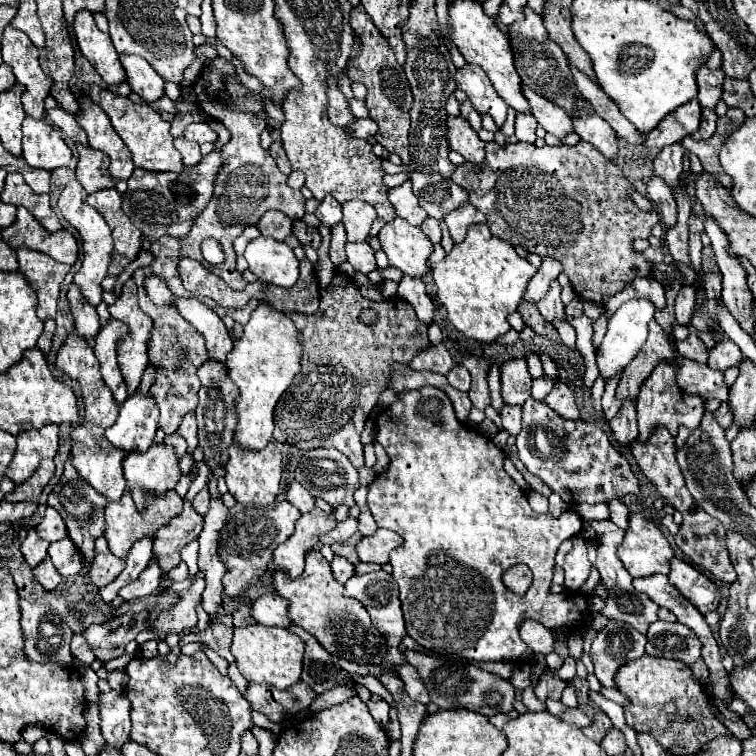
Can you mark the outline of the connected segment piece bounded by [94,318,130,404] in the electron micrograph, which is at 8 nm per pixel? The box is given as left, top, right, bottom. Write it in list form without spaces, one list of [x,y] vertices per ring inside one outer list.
[[[110,318],[108,324],[102,326],[94,338],[94,354],[100,360],[102,378],[108,384],[108,388],[112,390],[114,400],[118,404],[122,404],[128,396],[126,382],[122,380],[122,372],[118,366],[118,342],[122,338],[126,338],[128,332],[130,330],[126,330],[126,326],[122,326],[122,322]]]

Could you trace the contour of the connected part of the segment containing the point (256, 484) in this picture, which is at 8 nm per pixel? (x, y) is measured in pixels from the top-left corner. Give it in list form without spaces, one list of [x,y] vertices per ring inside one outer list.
[[[268,444],[264,450],[238,450],[238,446],[230,446],[230,458],[226,462],[226,484],[230,494],[240,504],[274,504],[280,492],[280,478],[282,478],[282,456],[276,444]]]

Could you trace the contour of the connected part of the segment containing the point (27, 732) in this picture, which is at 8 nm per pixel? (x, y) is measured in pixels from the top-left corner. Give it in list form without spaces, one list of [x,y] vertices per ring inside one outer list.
[[[26,726],[22,730],[22,738],[28,742],[28,744],[34,744],[38,738],[46,736],[46,730],[42,726]]]

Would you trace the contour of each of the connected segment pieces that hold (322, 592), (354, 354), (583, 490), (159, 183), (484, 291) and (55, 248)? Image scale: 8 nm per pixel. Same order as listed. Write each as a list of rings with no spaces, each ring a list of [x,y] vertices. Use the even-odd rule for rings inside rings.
[[[318,550],[306,552],[306,570],[298,578],[290,578],[284,570],[274,570],[272,586],[288,600],[290,620],[310,632],[332,656],[356,664],[382,664],[386,654],[384,636],[370,624],[370,616],[362,602],[342,594],[344,586],[332,576],[328,560]]]
[[[336,270],[332,284],[322,290],[320,308],[312,316],[292,312],[290,318],[298,326],[298,330],[304,336],[304,358],[302,358],[302,370],[294,378],[292,386],[284,392],[284,396],[276,404],[274,412],[274,440],[288,442],[300,450],[312,450],[312,448],[336,448],[340,450],[354,468],[364,466],[364,454],[362,454],[362,442],[360,432],[364,428],[364,422],[378,402],[380,392],[386,388],[386,378],[390,374],[390,366],[400,362],[408,364],[420,350],[430,346],[426,326],[418,322],[418,316],[414,314],[410,304],[404,304],[404,308],[392,308],[392,312],[378,312],[376,322],[364,324],[360,314],[364,308],[380,310],[382,302],[368,304],[368,300],[360,294],[354,280],[342,272]]]
[[[528,398],[522,406],[522,432],[516,438],[522,464],[538,476],[566,504],[598,504],[640,494],[640,480],[628,458],[592,422],[566,420],[540,400]]]
[[[208,117],[207,123],[216,131],[218,139],[212,154],[204,156],[198,166],[186,166],[184,172],[150,172],[136,168],[132,178],[128,178],[128,190],[122,194],[122,210],[130,216],[132,224],[150,240],[156,242],[160,236],[184,236],[190,232],[194,218],[204,210],[214,194],[216,174],[222,166],[220,150],[231,138],[230,132],[218,120]]]
[[[486,224],[472,226],[466,234],[466,238],[446,254],[446,258],[438,264],[432,264],[432,278],[438,286],[438,300],[448,312],[448,320],[460,330],[464,336],[480,340],[480,342],[492,342],[498,336],[506,334],[510,330],[510,324],[506,320],[508,314],[516,312],[516,306],[522,300],[522,294],[526,292],[526,282],[536,274],[538,270],[522,256],[516,254],[514,246],[490,232]]]
[[[18,208],[14,224],[2,230],[2,238],[12,248],[26,246],[64,264],[74,264],[78,256],[78,242],[68,230],[48,232],[26,208]]]

